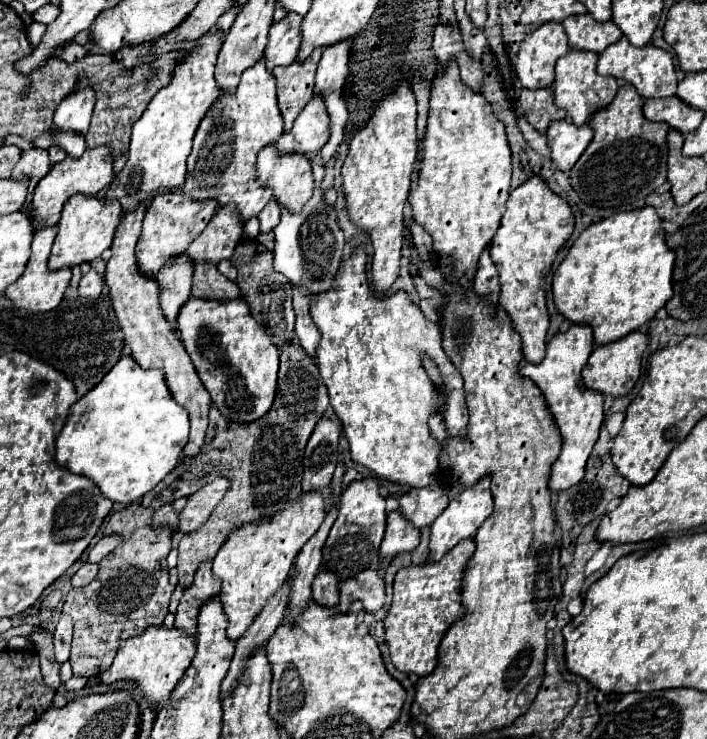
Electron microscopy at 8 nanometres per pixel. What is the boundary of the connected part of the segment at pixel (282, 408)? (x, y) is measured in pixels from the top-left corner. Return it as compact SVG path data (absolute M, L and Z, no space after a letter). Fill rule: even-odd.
M293 343L293 347L279 349L281 367L277 381L277 395L273 407L267 415L253 423L227 421L217 405L209 411L207 439L195 457L183 459L151 493L143 497L144 507L157 508L164 503L172 503L181 497L188 497L203 485L217 477L231 481L229 491L223 495L221 503L213 509L207 523L191 533L185 533L179 543L179 583L189 587L193 575L203 561L209 561L225 543L231 529L251 523L255 519L271 517L285 503L293 503L301 495L303 477L303 451L315 429L317 421L329 409L327 387L319 375L315 359L305 355L303 347ZM163 491L171 491L169 493Z

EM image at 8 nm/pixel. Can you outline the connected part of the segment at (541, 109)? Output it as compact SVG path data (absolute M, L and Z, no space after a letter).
M521 89L519 107L523 109L525 119L543 135L551 121L565 119L565 111L557 109L553 103L551 89Z

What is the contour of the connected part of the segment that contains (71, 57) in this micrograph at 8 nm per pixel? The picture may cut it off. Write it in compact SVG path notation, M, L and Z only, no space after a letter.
M70 43L57 51L57 56L67 63L75 63L87 55L87 49L77 43Z

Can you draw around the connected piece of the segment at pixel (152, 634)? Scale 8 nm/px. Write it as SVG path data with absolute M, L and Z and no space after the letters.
M165 625L147 627L147 631L143 635L137 635L133 639L127 639L125 643L121 643L113 665L107 671L103 671L99 679L105 685L113 685L115 681L121 681L121 679L137 681L141 685L145 697L149 699L149 703L161 707L169 699L169 693L177 685L177 681L187 671L195 651L197 651L195 637L185 635L183 631L177 631L175 627L169 629Z

